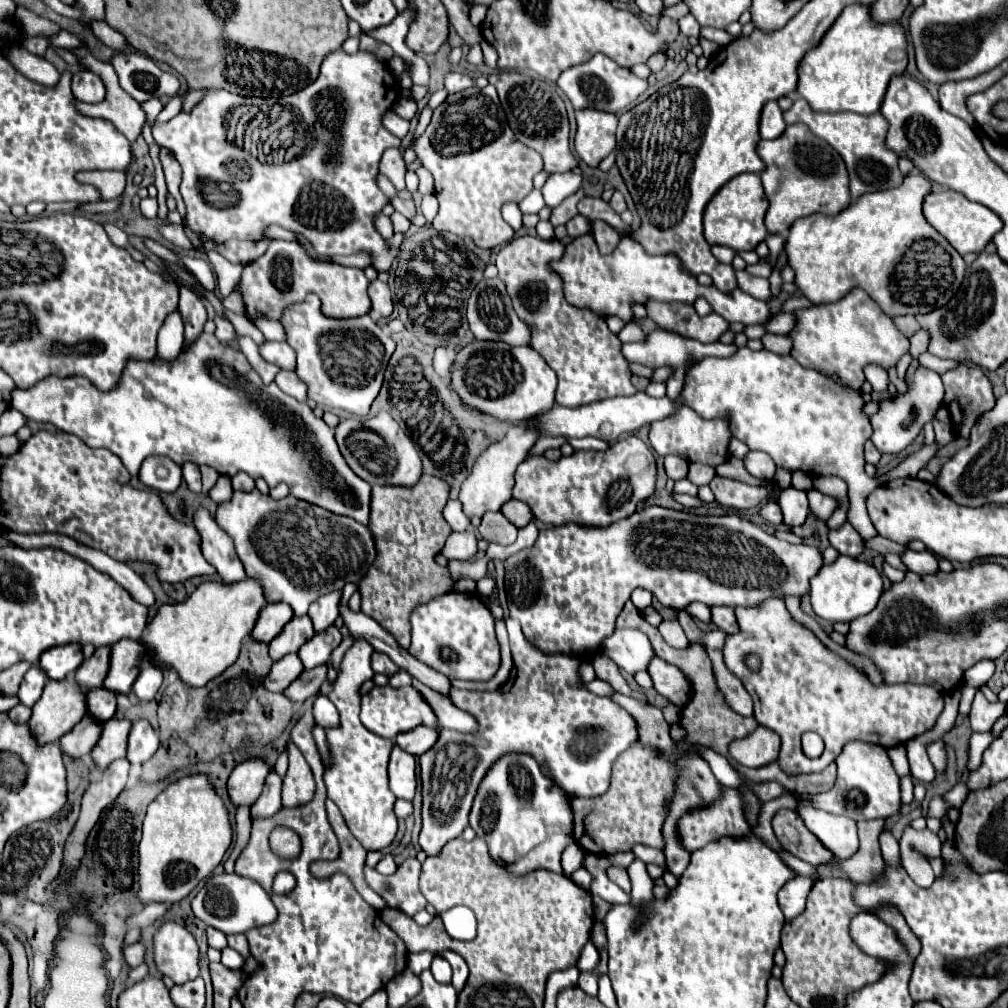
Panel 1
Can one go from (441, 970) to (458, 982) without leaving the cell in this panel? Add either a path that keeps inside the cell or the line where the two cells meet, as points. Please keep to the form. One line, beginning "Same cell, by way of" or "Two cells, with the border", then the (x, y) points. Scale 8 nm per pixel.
Two cells, with the border (441, 954), (441, 956), (444, 957), (444, 959), (447, 959), (448, 963), (450, 963), (450, 965), (452, 966), (453, 977), (451, 982)

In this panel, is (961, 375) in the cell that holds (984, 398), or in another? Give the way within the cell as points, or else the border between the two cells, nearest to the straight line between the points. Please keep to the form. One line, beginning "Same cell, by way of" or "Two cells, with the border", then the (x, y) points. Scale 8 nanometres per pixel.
Same cell, by way of (966, 392)

